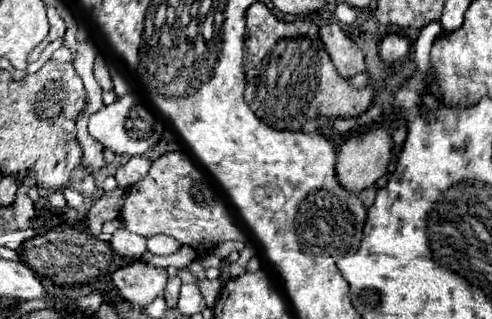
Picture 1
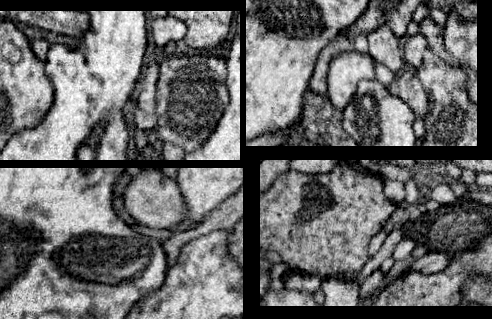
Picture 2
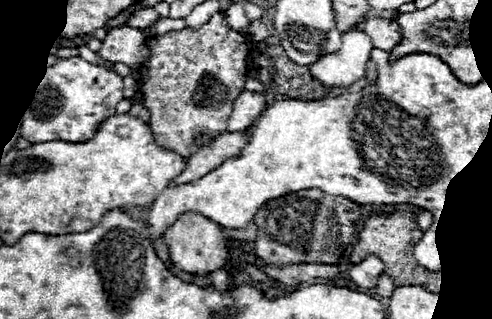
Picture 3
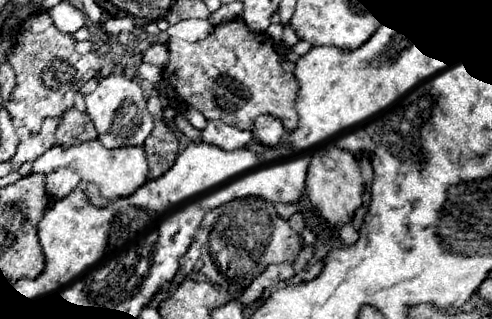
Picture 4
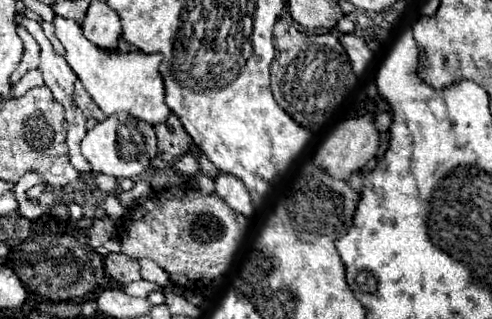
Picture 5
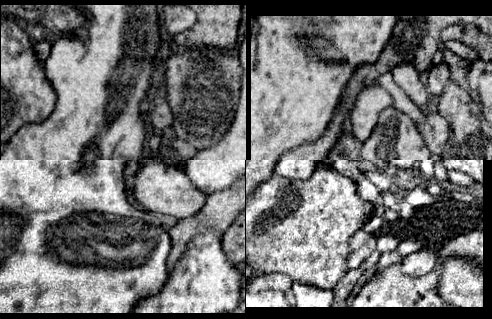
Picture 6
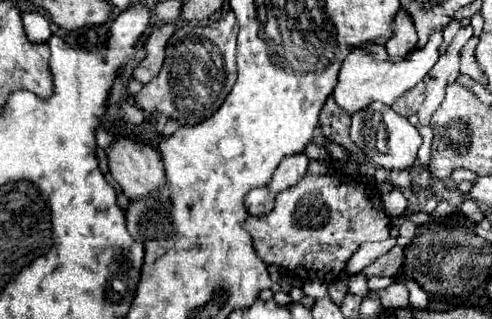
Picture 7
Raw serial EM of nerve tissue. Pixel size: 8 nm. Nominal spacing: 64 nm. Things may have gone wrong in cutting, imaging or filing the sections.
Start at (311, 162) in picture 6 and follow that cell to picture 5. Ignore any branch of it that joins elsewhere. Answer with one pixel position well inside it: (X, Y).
(229, 189)

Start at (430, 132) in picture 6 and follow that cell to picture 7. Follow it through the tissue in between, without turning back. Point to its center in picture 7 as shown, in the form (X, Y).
(407, 105)

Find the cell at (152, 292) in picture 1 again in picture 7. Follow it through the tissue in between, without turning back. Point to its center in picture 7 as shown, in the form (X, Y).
(397, 297)

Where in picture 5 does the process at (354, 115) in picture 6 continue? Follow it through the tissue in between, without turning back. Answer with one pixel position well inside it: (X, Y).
(127, 82)

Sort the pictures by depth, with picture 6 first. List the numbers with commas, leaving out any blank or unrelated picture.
6, 2, 3, 4, 7, 5, 1

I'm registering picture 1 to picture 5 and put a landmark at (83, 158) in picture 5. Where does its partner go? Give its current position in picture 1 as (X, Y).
(89, 137)

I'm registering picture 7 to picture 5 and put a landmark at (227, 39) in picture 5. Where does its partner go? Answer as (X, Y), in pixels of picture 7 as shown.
(277, 22)

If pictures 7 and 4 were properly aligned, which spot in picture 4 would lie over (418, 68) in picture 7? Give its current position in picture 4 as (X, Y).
(52, 160)

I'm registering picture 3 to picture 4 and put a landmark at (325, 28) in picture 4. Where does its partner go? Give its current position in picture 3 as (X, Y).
(95, 106)

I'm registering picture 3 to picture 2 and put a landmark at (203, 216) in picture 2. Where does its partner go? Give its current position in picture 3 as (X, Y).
(187, 186)

